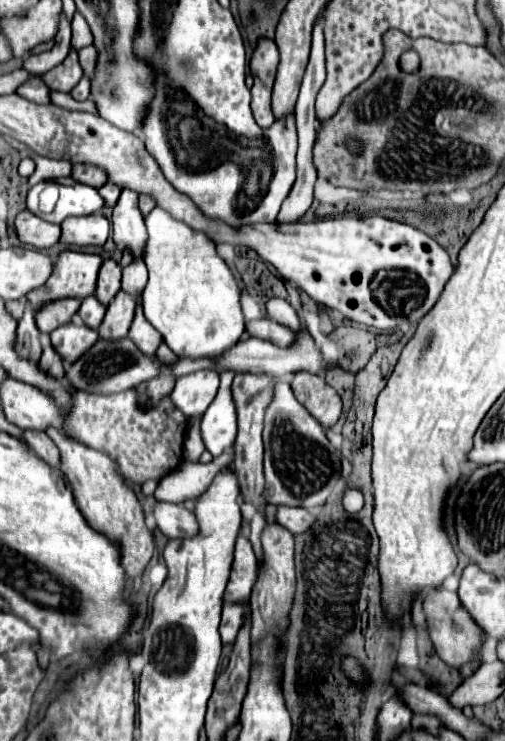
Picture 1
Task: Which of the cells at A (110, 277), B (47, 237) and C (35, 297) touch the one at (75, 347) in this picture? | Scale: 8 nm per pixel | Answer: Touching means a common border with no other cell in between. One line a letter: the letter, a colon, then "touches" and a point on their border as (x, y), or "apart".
A: apart
B: apart
C: apart

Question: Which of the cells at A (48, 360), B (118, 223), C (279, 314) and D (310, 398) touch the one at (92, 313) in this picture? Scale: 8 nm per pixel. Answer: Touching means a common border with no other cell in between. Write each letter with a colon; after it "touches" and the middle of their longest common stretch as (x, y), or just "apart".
A: apart
B: apart
C: apart
D: apart

